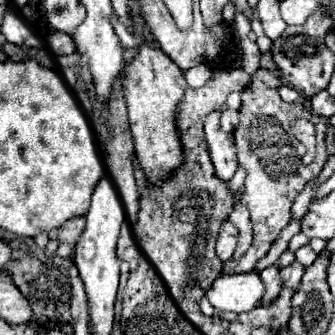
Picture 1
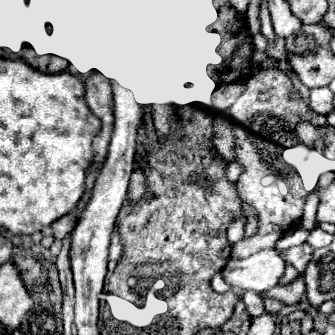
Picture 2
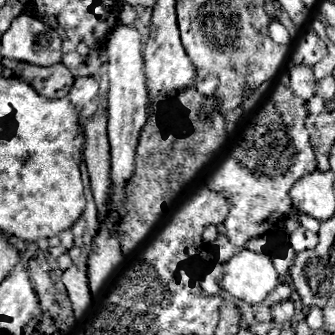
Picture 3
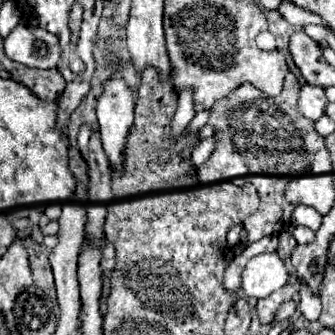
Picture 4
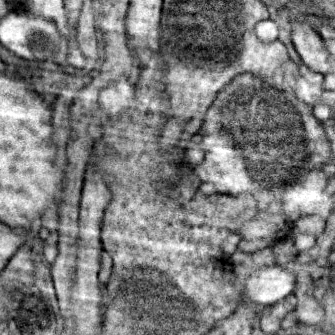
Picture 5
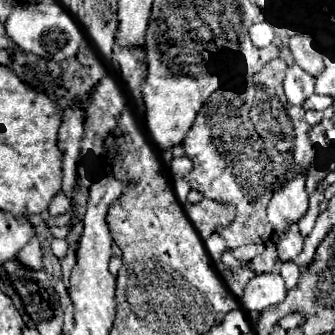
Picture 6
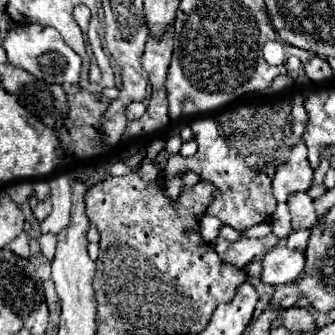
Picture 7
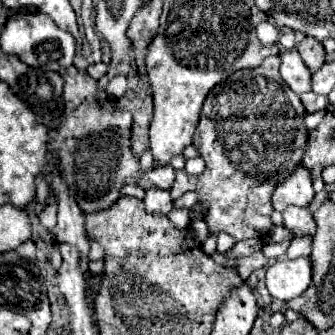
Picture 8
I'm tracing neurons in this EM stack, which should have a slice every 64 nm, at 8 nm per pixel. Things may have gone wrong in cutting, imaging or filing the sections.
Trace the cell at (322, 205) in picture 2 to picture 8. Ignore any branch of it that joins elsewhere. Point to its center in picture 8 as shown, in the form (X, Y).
(298, 190)

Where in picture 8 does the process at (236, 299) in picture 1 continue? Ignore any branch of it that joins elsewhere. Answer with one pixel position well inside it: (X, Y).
(285, 280)

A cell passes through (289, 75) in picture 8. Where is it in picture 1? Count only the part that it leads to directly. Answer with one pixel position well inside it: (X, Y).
(322, 104)

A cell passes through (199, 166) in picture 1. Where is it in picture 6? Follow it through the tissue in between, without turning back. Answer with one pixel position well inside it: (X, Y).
(178, 280)

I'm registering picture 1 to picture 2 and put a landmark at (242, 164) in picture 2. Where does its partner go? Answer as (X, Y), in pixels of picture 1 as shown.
(236, 177)

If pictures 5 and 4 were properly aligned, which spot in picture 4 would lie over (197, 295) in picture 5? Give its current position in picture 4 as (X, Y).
(199, 288)

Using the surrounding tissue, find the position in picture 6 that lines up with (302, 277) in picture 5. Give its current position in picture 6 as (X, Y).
(290, 284)

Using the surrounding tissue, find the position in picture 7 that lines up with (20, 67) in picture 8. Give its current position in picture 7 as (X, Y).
(25, 80)

